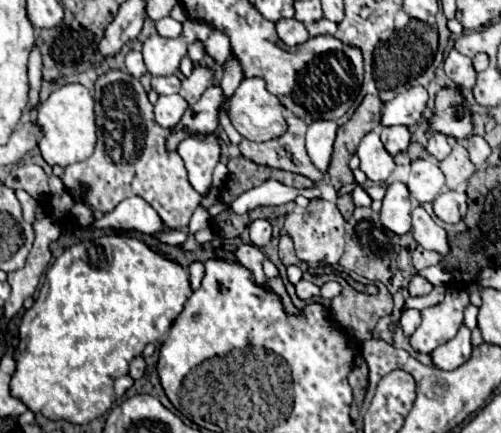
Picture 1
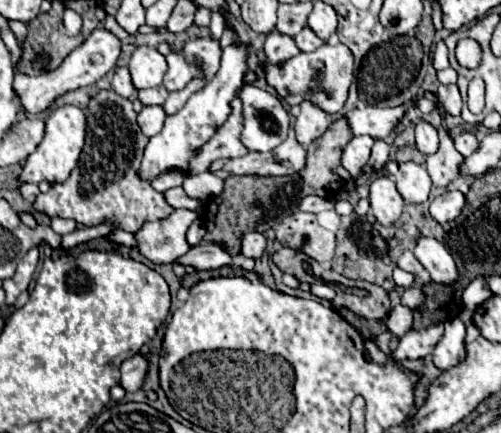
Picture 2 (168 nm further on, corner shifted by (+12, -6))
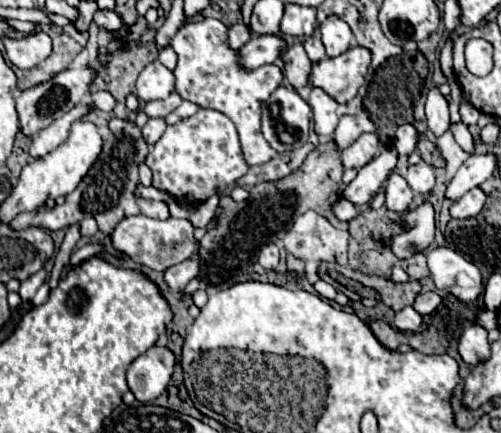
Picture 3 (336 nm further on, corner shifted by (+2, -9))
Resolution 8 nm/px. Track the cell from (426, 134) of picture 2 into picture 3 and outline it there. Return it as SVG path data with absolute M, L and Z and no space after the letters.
M432 87L426 97L426 119L428 129L438 137L450 127L450 109L446 97L438 91L438 87Z

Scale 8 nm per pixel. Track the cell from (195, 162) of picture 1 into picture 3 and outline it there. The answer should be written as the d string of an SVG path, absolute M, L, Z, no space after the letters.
M194 17L188 19L174 35L174 37L186 37L182 39L186 43L184 49L178 49L178 65L174 69L176 93L186 101L196 103L198 107L216 109L226 117L230 117L230 121L238 129L240 145L248 165L262 165L278 155L274 149L270 149L270 143L262 137L260 115L262 115L262 105L268 101L272 91L284 79L282 69L274 63L262 65L252 71L242 69L240 53L226 43L228 41L226 29L222 31L218 27L224 27L222 21L218 19Z

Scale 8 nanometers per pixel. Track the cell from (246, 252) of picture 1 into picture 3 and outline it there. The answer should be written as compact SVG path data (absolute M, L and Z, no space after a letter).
M192 257L192 259L186 259L186 261L166 269L164 281L170 287L170 291L176 293L176 291L182 291L188 285L188 281L198 275L198 271L200 271L200 263L198 263L198 259Z

